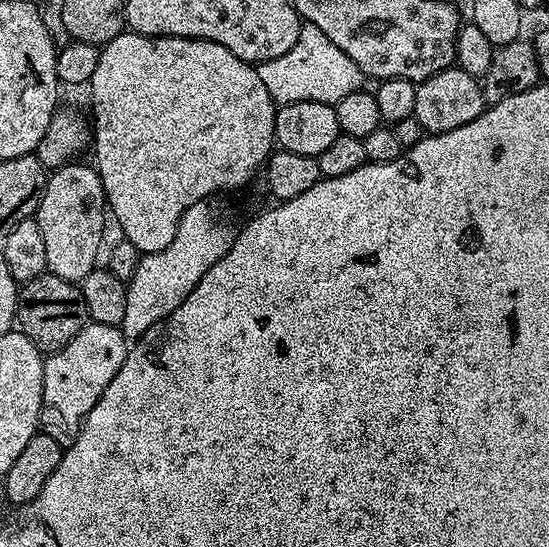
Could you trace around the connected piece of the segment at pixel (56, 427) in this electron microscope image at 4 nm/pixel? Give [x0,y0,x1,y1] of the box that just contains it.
[40,322,130,446]

